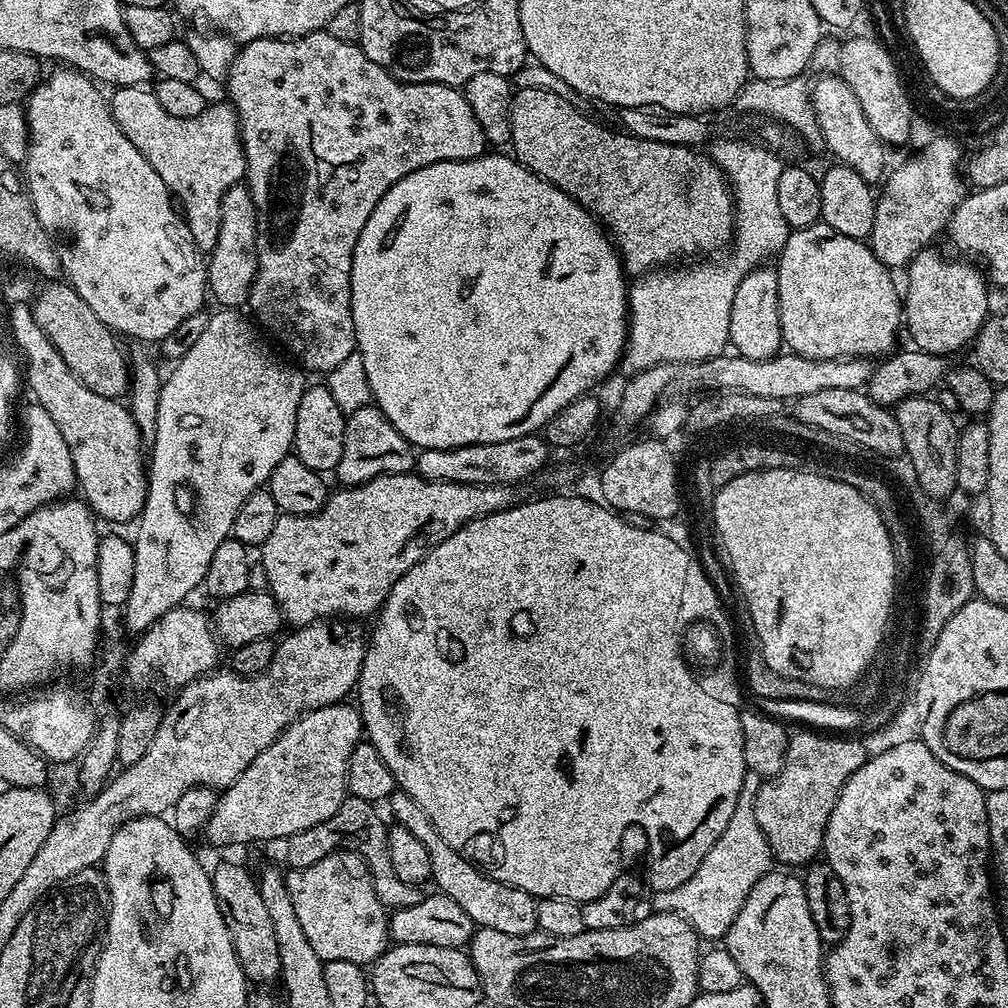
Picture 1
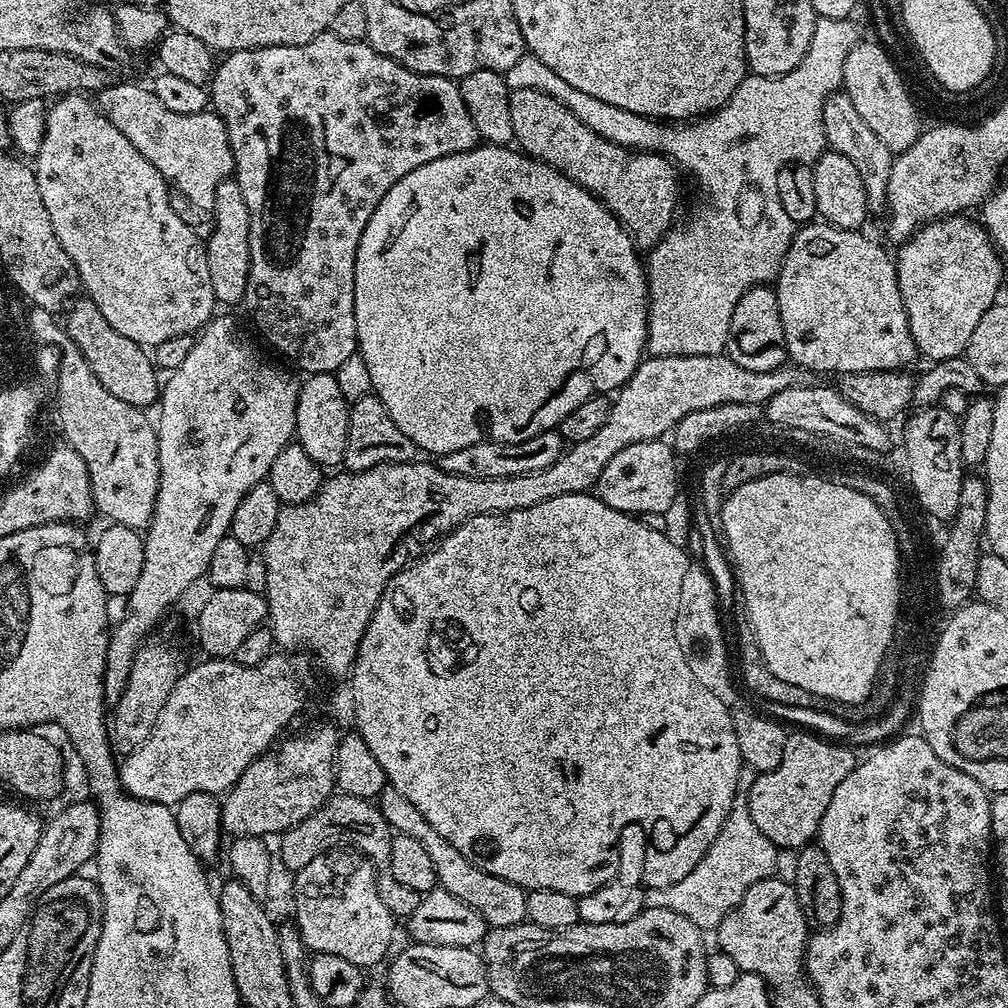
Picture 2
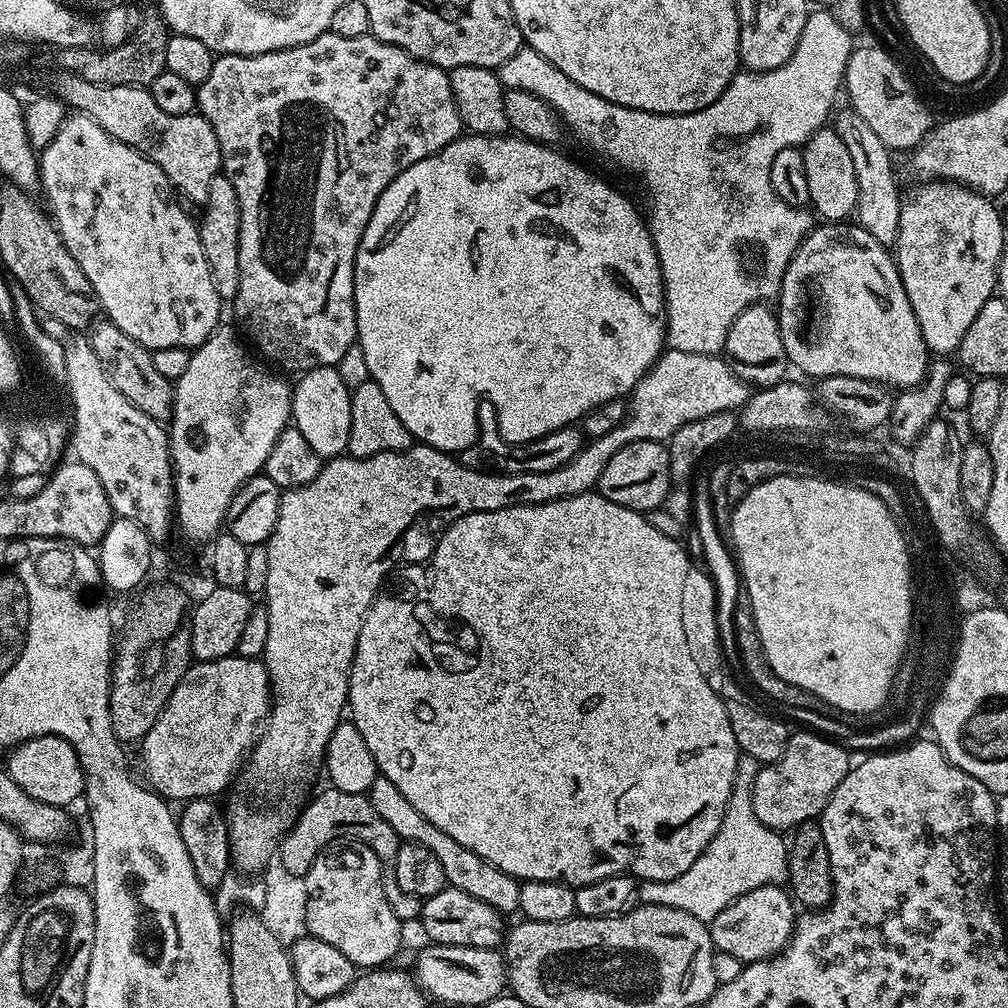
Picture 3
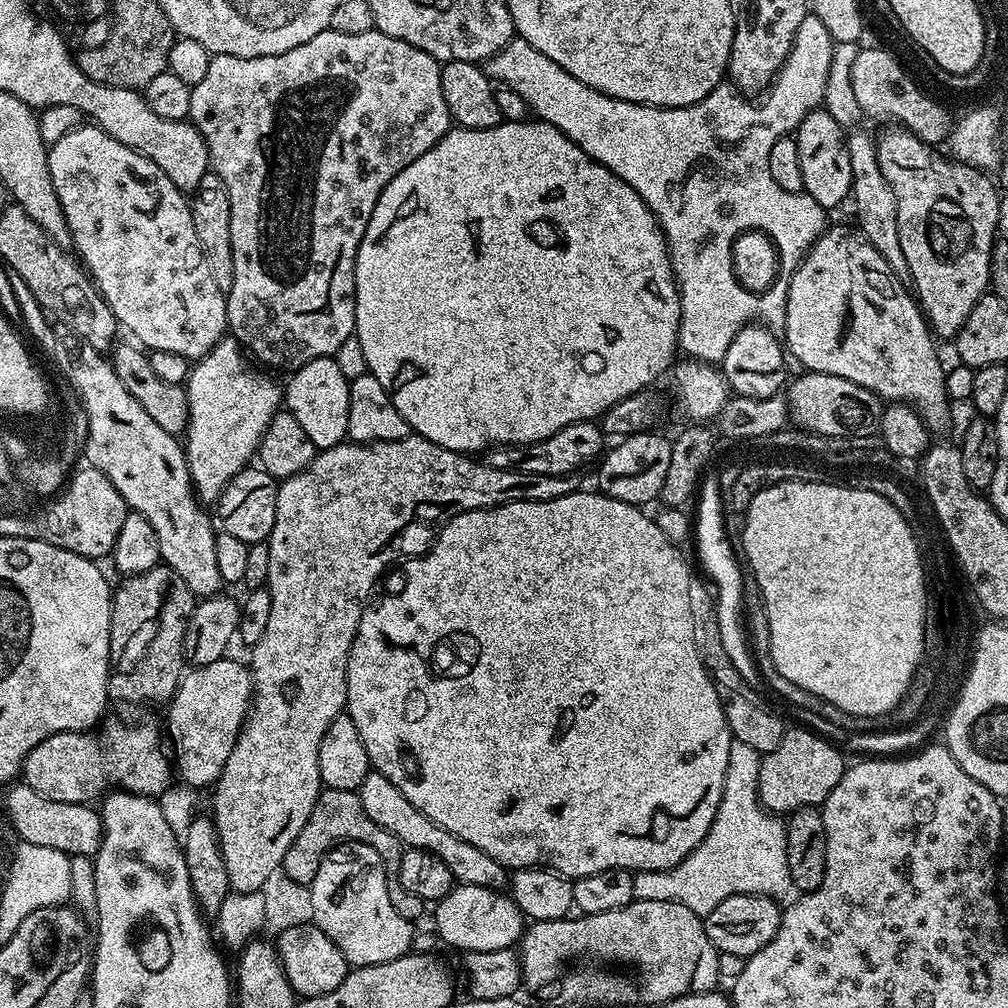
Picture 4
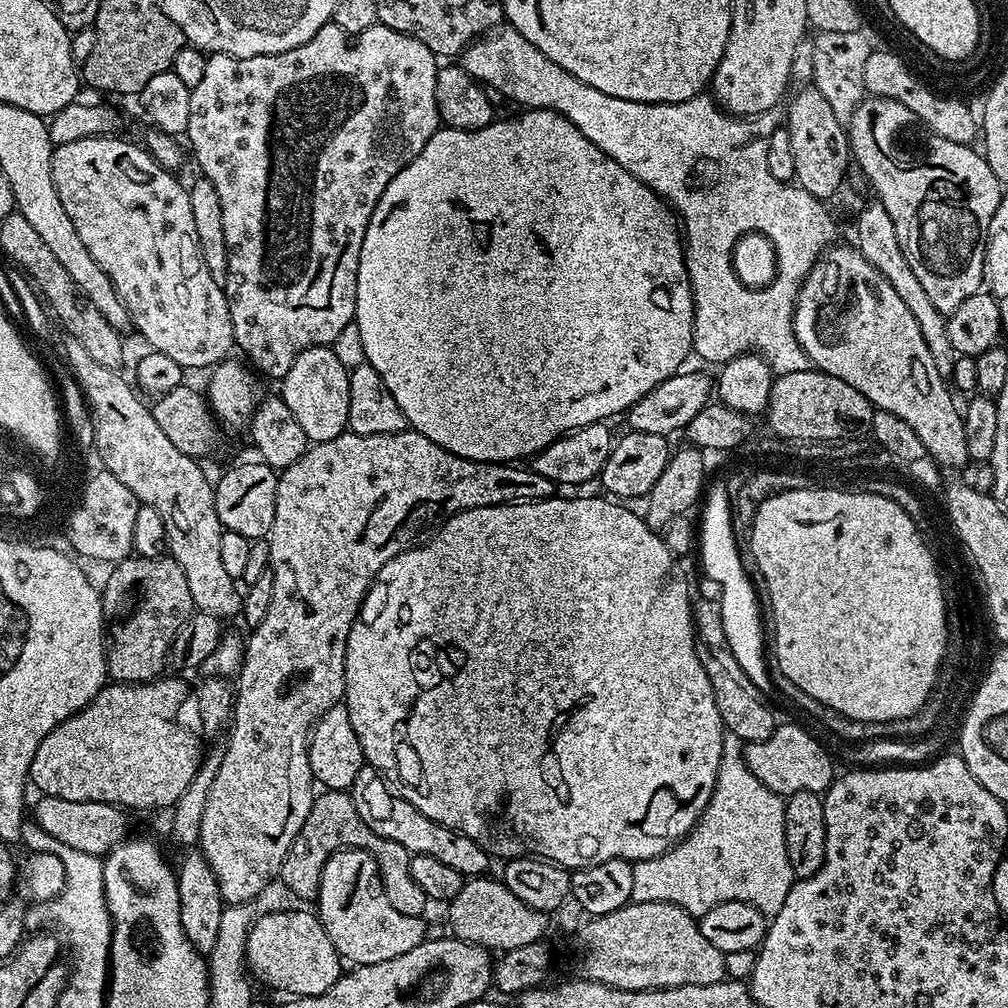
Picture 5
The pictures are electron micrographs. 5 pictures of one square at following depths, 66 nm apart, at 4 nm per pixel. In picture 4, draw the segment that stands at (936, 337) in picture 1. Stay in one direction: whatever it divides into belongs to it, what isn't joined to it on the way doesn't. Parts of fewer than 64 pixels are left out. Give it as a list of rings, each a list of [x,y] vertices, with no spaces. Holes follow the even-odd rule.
[[[892,126],[889,129],[875,141],[876,157],[886,182],[890,182],[890,190],[894,190],[894,202],[898,210],[898,238],[902,238],[902,254],[906,254],[910,284],[912,280],[914,295],[933,333],[937,337],[954,338],[962,322],[966,322],[966,314],[970,314],[978,298],[989,291],[992,250],[1002,196],[987,171],[972,168],[947,155],[939,156],[933,145],[918,139],[906,128]]]

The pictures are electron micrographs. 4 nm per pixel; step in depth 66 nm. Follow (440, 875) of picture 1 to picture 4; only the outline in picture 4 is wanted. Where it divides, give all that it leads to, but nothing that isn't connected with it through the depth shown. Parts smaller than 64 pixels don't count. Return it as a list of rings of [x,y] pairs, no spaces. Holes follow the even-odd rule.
[[[370,770],[366,778],[362,778],[358,795],[362,810],[366,810],[366,814],[370,814],[370,818],[378,822],[378,826],[382,826],[382,830],[390,830],[390,834],[394,834],[394,838],[398,838],[401,845],[421,848],[442,858],[442,862],[450,866],[453,881],[497,890],[503,889],[509,883],[509,873],[498,862],[494,862],[490,854],[478,850],[478,846],[470,846],[470,842],[462,842],[462,838],[454,838],[450,830],[442,830],[442,826],[430,822],[430,818],[423,816],[408,801],[406,794],[402,794],[402,790],[398,790],[398,786],[394,786],[394,782],[390,782],[390,778],[386,778],[381,772]]]

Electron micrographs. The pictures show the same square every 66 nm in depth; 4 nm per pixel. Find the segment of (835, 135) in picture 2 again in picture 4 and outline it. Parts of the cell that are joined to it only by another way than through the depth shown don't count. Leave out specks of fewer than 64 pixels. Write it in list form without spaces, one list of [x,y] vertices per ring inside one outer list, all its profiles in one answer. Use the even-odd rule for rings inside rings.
[[[868,132],[847,133],[850,150],[850,170],[852,171],[851,203],[856,203],[856,220],[858,230],[868,239],[870,246],[882,254],[882,258],[890,266],[894,275],[901,278],[908,276],[906,254],[902,254],[902,238],[898,238],[898,210],[894,202],[894,190],[890,190],[890,182],[882,174],[882,166],[878,166],[874,136]]]

